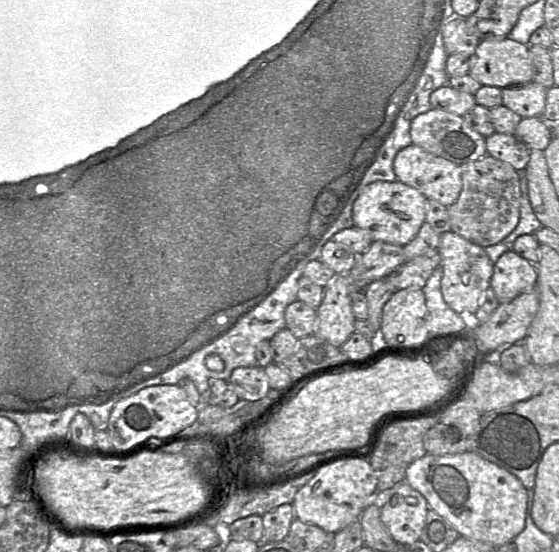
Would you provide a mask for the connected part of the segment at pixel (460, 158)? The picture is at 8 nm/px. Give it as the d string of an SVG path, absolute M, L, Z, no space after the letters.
M432 108L416 116L410 127L412 143L458 165L476 161L487 155L485 137L470 128L463 116Z

